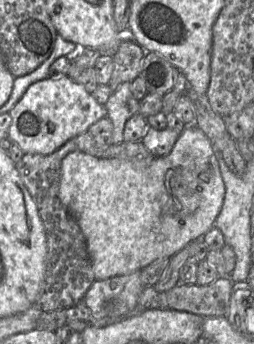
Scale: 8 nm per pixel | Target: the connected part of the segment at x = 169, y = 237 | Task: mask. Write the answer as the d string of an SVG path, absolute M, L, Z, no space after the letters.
M187 125L171 152L151 161L104 159L75 151L61 163L59 199L77 221L86 240L96 280L140 271L162 257L174 254L201 239L214 227L225 198L225 184L213 145L196 125Z

